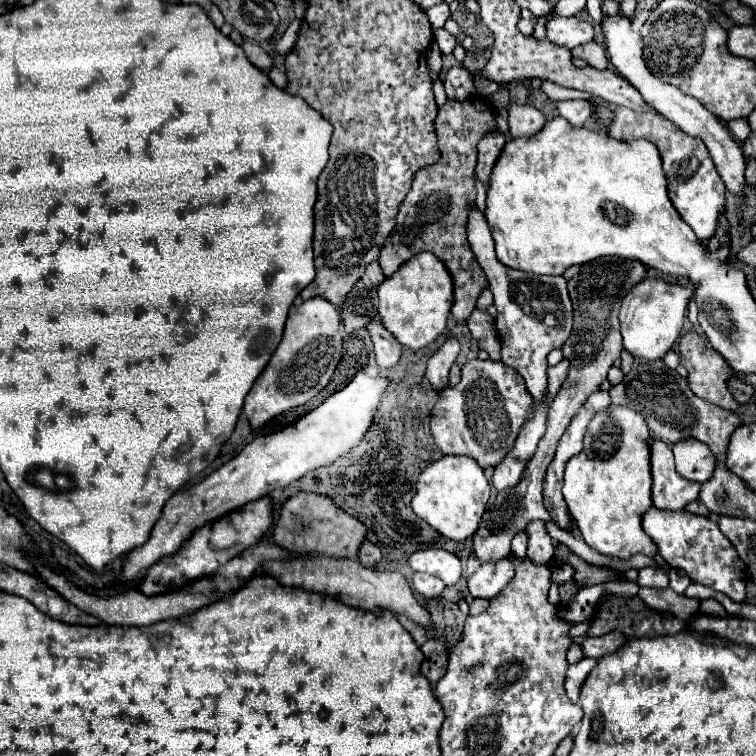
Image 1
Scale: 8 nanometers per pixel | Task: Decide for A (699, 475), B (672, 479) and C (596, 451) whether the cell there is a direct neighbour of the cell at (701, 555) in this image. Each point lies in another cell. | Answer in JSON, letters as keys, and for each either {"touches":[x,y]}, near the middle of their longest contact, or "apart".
{"A":"apart","B":{"touches":[667,509]},"C":{"touches":[645,531]}}

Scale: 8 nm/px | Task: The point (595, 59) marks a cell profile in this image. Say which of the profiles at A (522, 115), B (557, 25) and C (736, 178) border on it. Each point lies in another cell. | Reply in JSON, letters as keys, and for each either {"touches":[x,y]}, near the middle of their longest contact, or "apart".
{"A":"apart","B":{"touches":[583,43]},"C":{"touches":[607,56]}}

